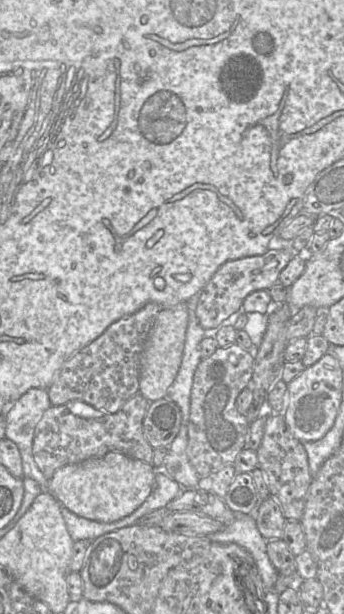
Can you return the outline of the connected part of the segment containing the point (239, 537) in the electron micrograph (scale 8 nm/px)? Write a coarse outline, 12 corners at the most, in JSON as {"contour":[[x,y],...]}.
{"contour":[[234,512],[233,521],[206,535],[235,543],[253,557],[262,583],[279,578],[267,555],[255,513]]}

